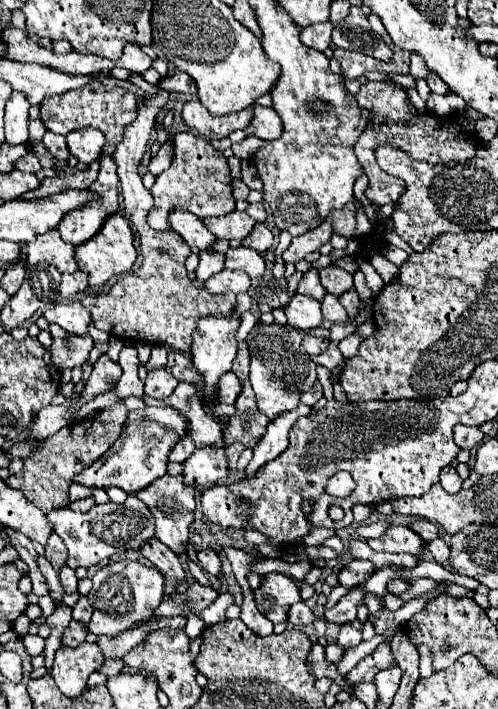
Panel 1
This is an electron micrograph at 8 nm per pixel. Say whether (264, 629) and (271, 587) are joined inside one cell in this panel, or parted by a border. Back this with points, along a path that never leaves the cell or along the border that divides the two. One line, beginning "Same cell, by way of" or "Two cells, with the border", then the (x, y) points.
Two cells, with the border (252, 591), (256, 602), (256, 607), (260, 610), (260, 613), (262, 613), (262, 615), (266, 617), (266, 619), (269, 619), (274, 624)

